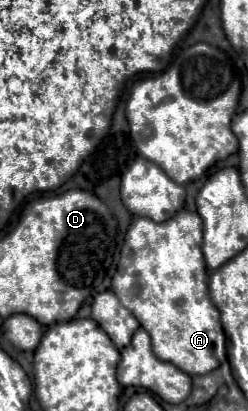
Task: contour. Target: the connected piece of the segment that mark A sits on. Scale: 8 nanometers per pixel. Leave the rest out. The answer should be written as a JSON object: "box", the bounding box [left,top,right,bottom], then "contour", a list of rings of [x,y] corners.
{"box":[112,208,227,376],"contour":[[[182,208],[162,224],[138,216],[128,226],[122,258],[112,278],[114,294],[150,334],[154,354],[190,376],[208,374],[227,360],[226,336],[208,294],[200,242],[202,218],[196,212]]]}

